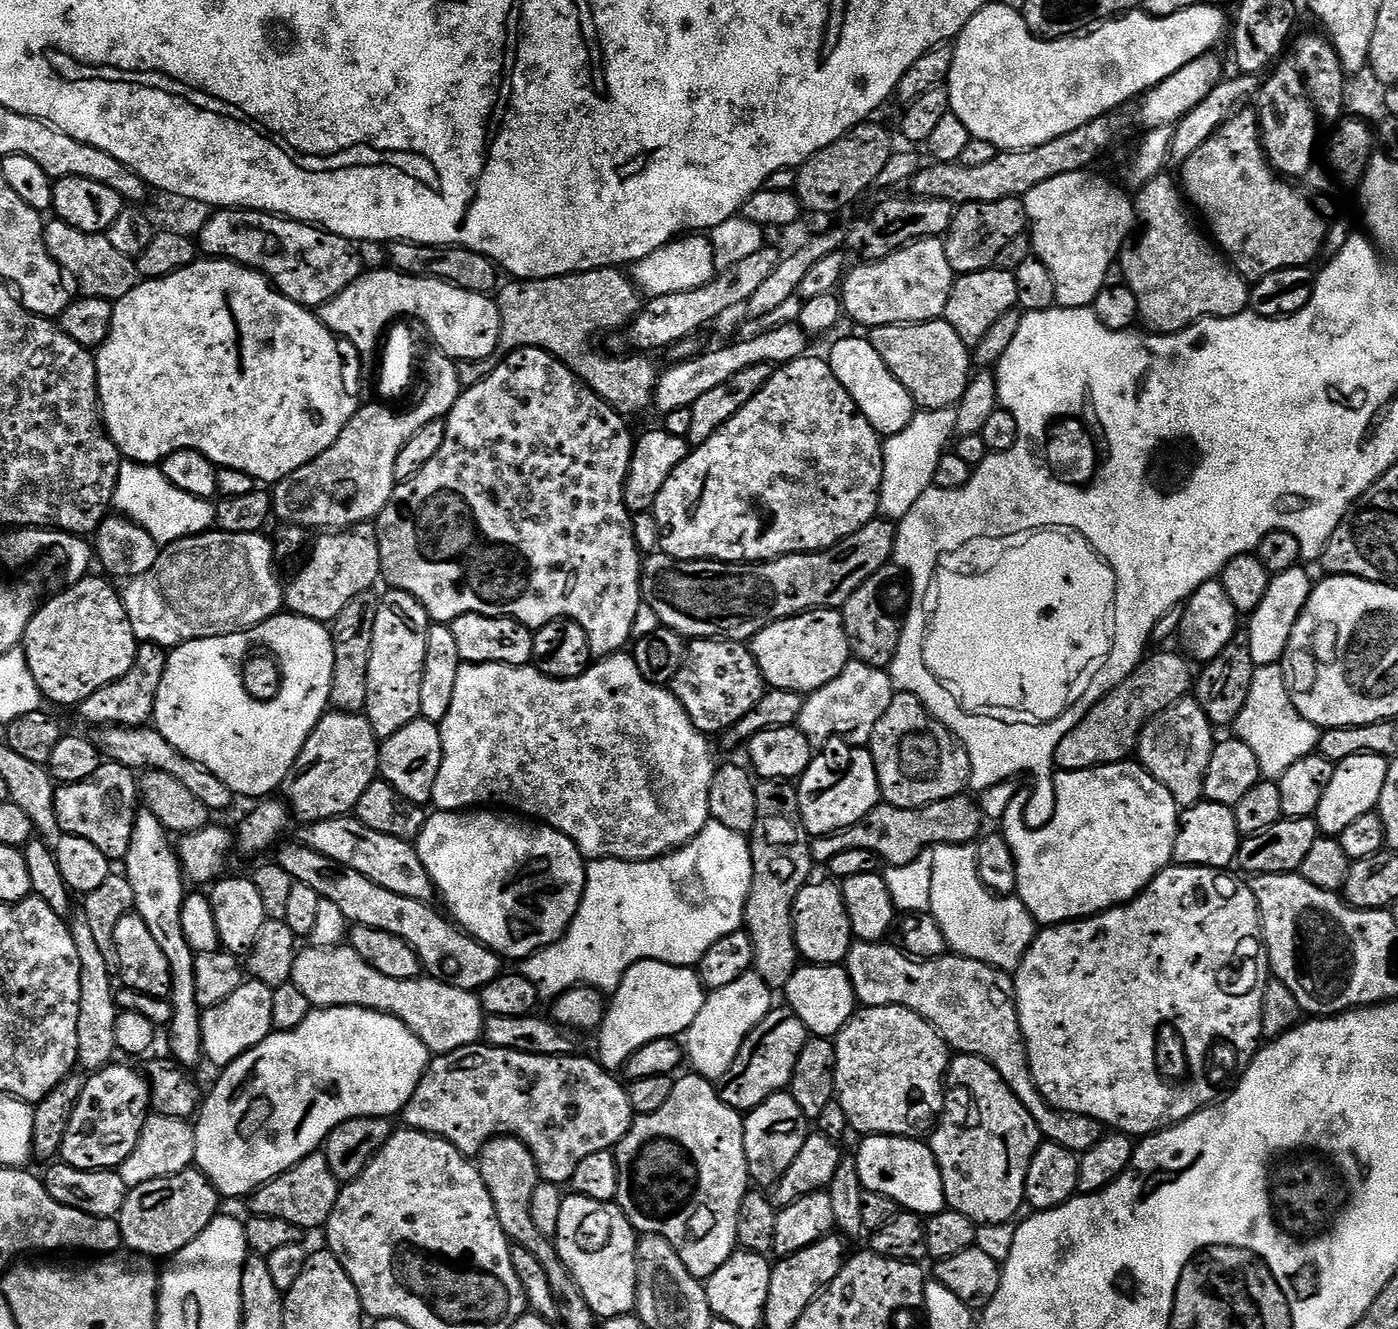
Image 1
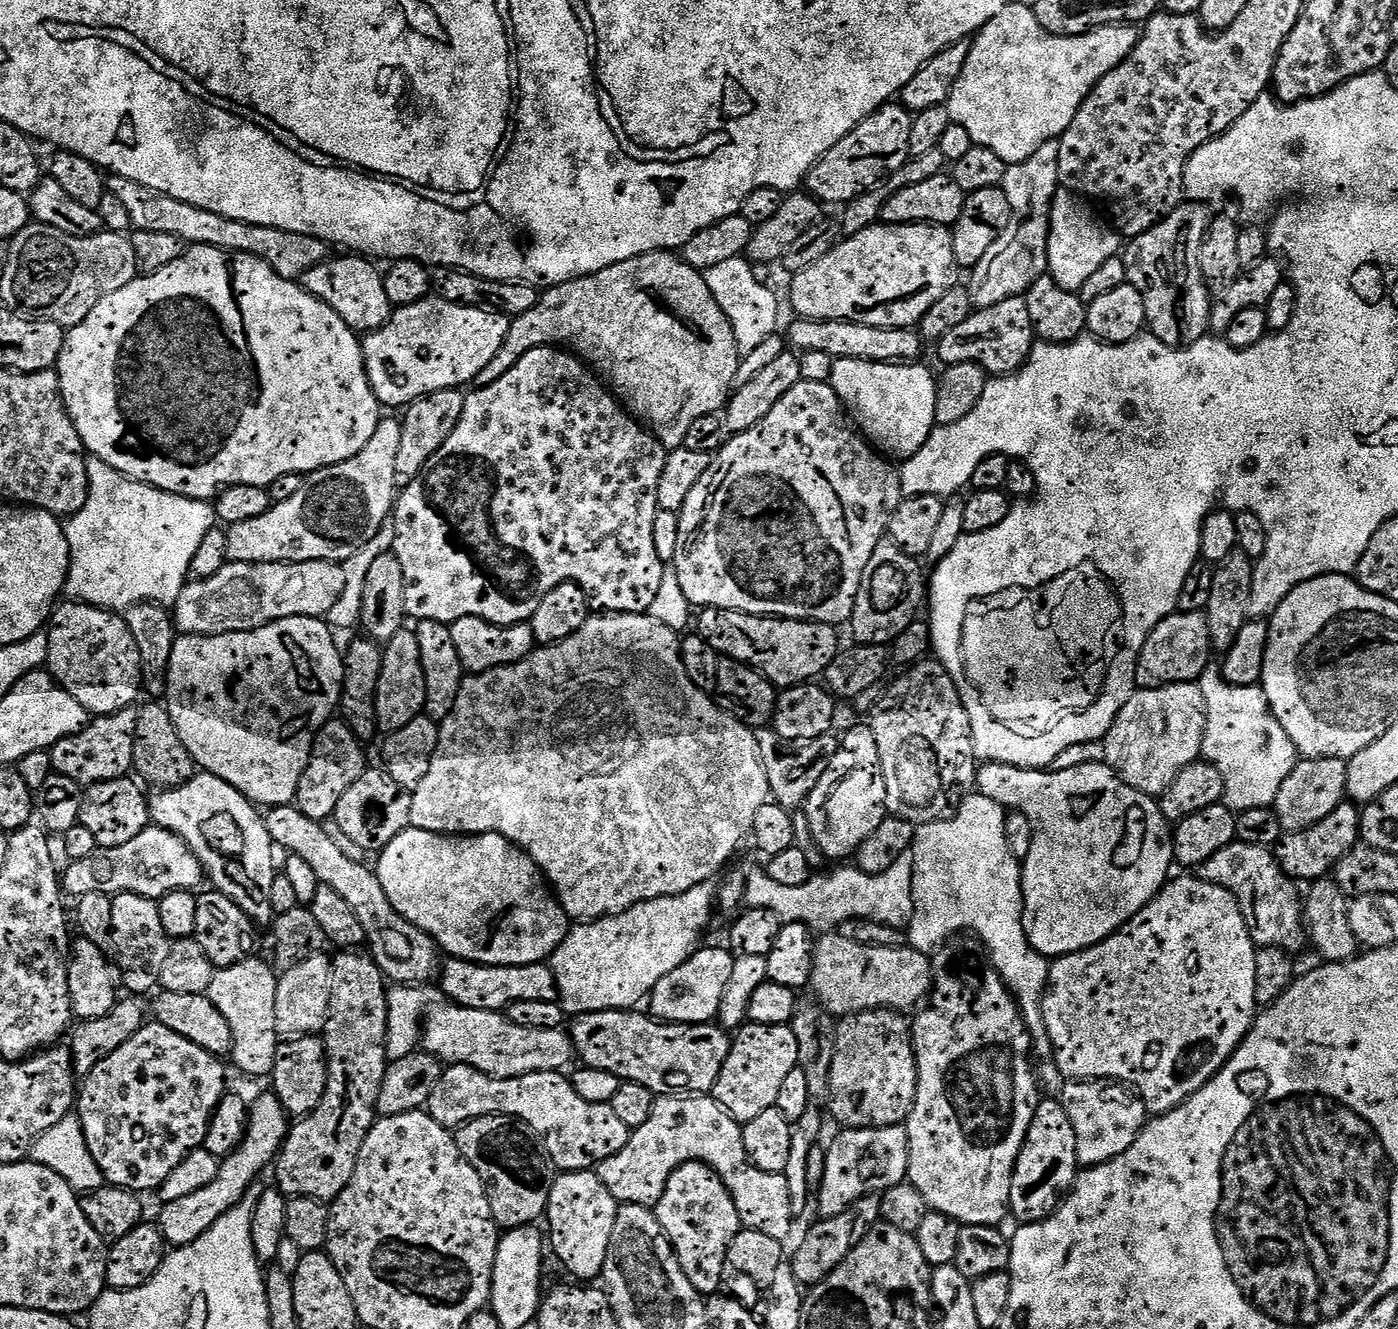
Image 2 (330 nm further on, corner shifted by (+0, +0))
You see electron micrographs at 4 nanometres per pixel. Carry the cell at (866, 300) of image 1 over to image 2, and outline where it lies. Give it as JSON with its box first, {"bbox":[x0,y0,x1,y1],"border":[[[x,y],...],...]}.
{"bbox":[790,222,958,328],"border":[[[877,222],[871,228],[862,230],[858,234],[841,239],[835,248],[832,248],[825,257],[818,259],[809,268],[795,273],[790,280],[790,289],[793,296],[793,306],[797,317],[805,320],[849,320],[866,326],[878,326],[879,328],[912,328],[919,325],[920,319],[957,283],[956,272],[958,265],[954,258],[954,246],[952,245],[952,233],[947,227],[934,224],[886,224]]]}

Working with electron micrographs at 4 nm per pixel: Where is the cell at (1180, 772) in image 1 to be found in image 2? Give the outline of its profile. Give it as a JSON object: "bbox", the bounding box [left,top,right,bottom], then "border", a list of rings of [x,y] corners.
{"bbox":[1102,682,1206,798],"border":[[[1196,682],[1147,687],[1137,690],[1130,702],[1122,706],[1114,726],[1104,735],[1102,760],[1131,788],[1159,798],[1186,766],[1201,759],[1206,734],[1206,698],[1202,698]]]}

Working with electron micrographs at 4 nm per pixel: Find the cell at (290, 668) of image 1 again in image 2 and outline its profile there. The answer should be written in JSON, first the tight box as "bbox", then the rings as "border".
{"bbox":[166,616,344,806],"border":[[[291,616],[249,632],[231,632],[221,636],[177,635],[174,650],[170,654],[166,707],[174,726],[178,730],[178,738],[182,738],[182,746],[186,746],[186,750],[190,750],[197,769],[222,778],[222,782],[234,786],[245,798],[257,806],[293,803],[298,790],[298,778],[302,778],[302,770],[306,770],[308,757],[312,755],[316,742],[316,735],[320,733],[322,725],[335,713],[332,711],[335,708],[337,711],[342,700],[344,657],[342,648],[336,645],[336,640],[332,636],[336,637],[333,629],[323,619],[315,616]]]}

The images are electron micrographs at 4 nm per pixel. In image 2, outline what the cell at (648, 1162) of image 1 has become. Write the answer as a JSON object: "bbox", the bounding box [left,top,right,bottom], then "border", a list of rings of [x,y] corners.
{"bbox":[654,1160,742,1298],"border":[[[699,1160],[678,1166],[678,1170],[670,1174],[670,1182],[666,1182],[666,1190],[655,1204],[654,1211],[661,1232],[670,1238],[686,1278],[690,1278],[701,1296],[711,1298],[717,1295],[721,1291],[720,1283],[726,1277],[724,1263],[730,1242],[734,1242],[742,1227],[736,1199],[722,1178],[712,1165]]]}

